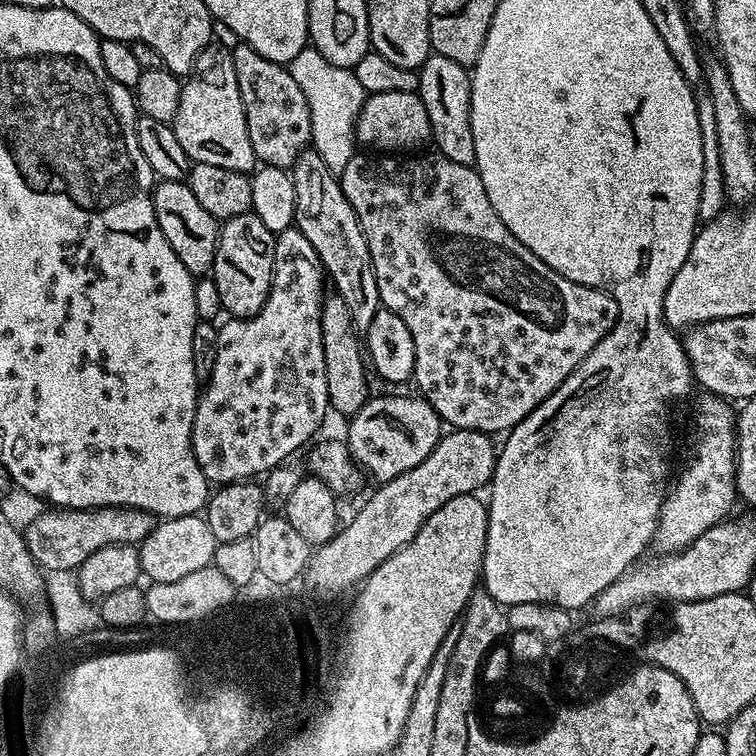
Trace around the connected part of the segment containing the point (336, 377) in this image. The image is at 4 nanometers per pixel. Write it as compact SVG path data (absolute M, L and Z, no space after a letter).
M329 293L322 308L323 362L326 364L326 382L329 407L350 418L370 399L366 358L359 333L353 324L350 309L337 293Z

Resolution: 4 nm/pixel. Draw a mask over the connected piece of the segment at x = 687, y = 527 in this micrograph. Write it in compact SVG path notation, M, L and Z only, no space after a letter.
M711 394L701 395L701 400L696 404L696 433L692 436L692 453L688 456L688 461L684 464L684 469L680 472L680 477L675 477L674 483L671 485L670 491L664 498L664 505L660 511L660 521L656 527L656 534L654 537L655 547L660 547L659 551L664 554L671 554L673 552L679 552L681 548L686 548L688 545L693 544L696 539L702 534L706 534L706 530L710 530L716 524L721 523L729 515L728 512L732 508L732 503L737 503L738 493L736 490L736 417L737 413L734 411L733 405L729 401L714 396Z

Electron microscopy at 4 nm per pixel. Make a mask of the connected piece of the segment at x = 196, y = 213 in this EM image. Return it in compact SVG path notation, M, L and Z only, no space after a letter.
M160 180L152 189L152 205L158 226L170 242L170 250L178 254L182 266L194 278L204 278L211 273L216 257L216 247L220 241L220 224L194 198L194 190L182 180Z

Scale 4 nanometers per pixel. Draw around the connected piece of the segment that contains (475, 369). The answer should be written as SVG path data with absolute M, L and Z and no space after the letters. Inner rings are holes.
M354 154L339 173L341 190L354 208L361 230L369 244L370 258L373 262L374 278L377 280L378 294L383 307L388 308L402 322L406 322L406 330L410 330L410 338L414 338L414 370L412 380L417 384L419 395L434 406L441 421L453 429L465 428L475 432L489 434L507 433L518 422L522 422L539 406L558 385L569 376L590 354L590 350L601 347L604 340L609 339L610 333L616 326L616 305L612 297L599 288L587 288L581 284L562 278L542 258L538 258L510 230L506 230L506 222L498 218L494 206L490 206L490 198L486 198L485 187L482 186L481 176L473 167L461 166L458 162L450 162L439 154L432 156L375 156L372 154Z

